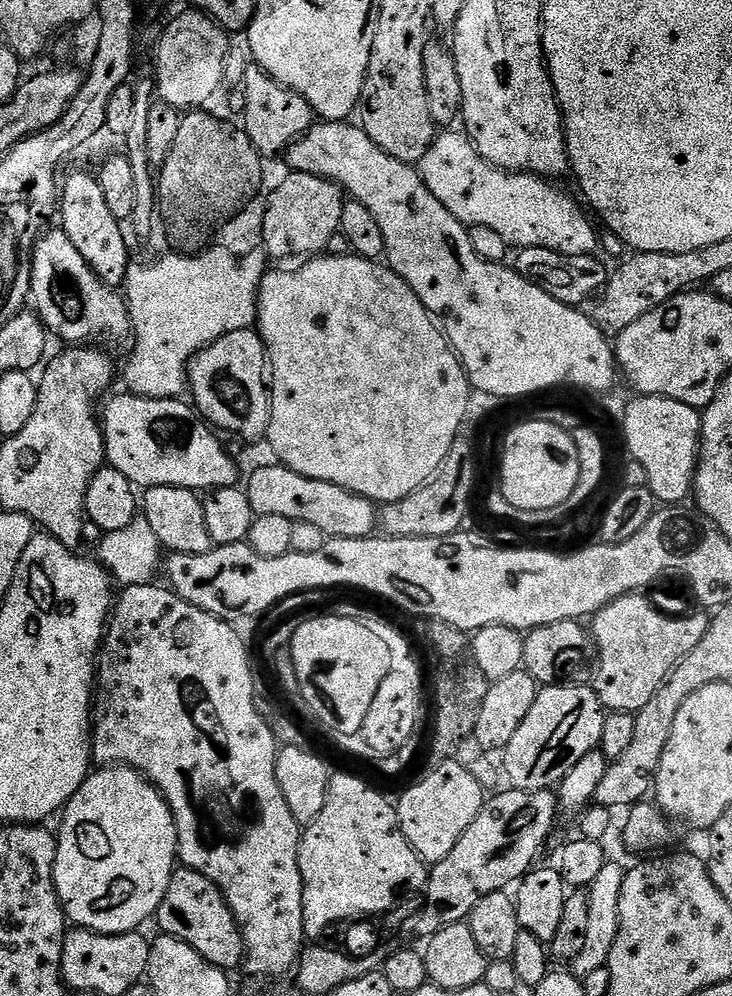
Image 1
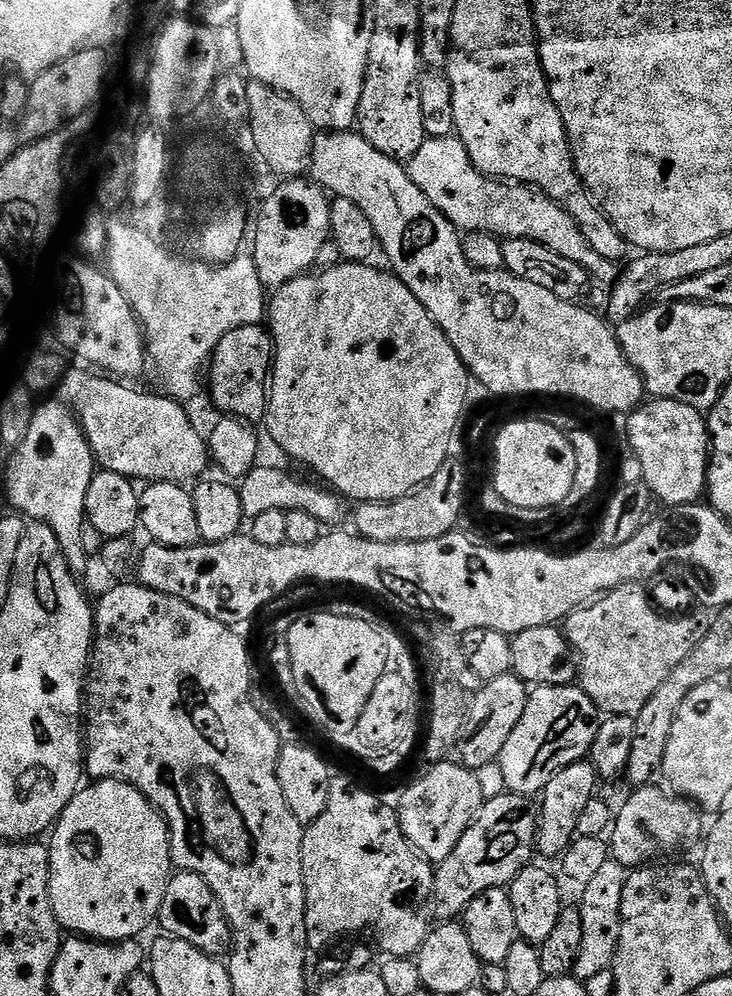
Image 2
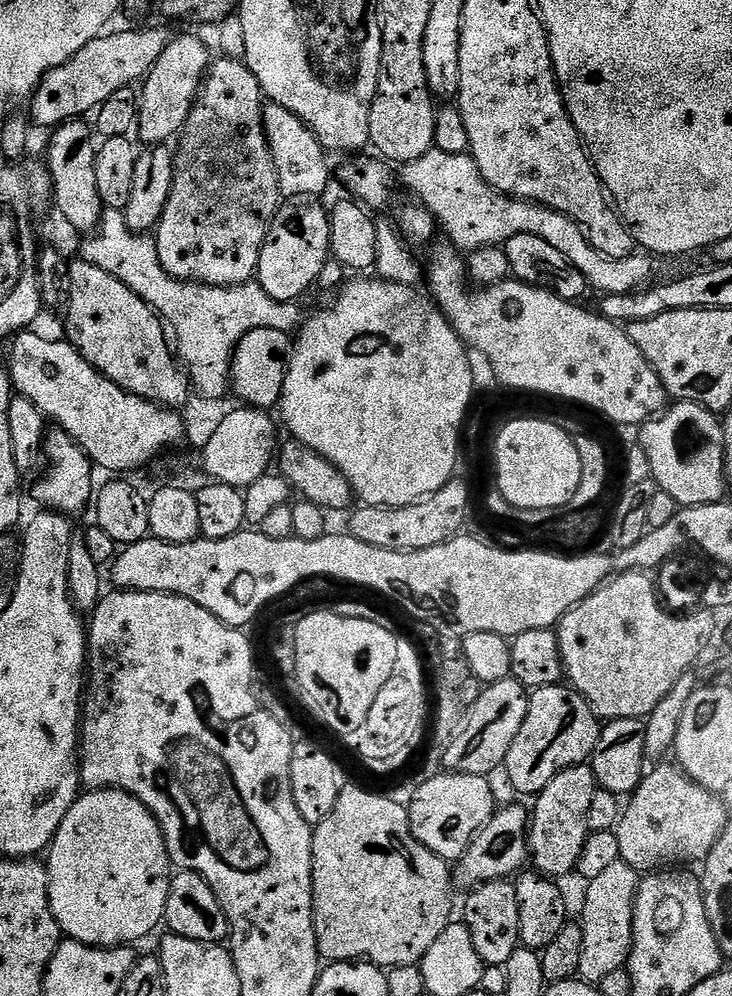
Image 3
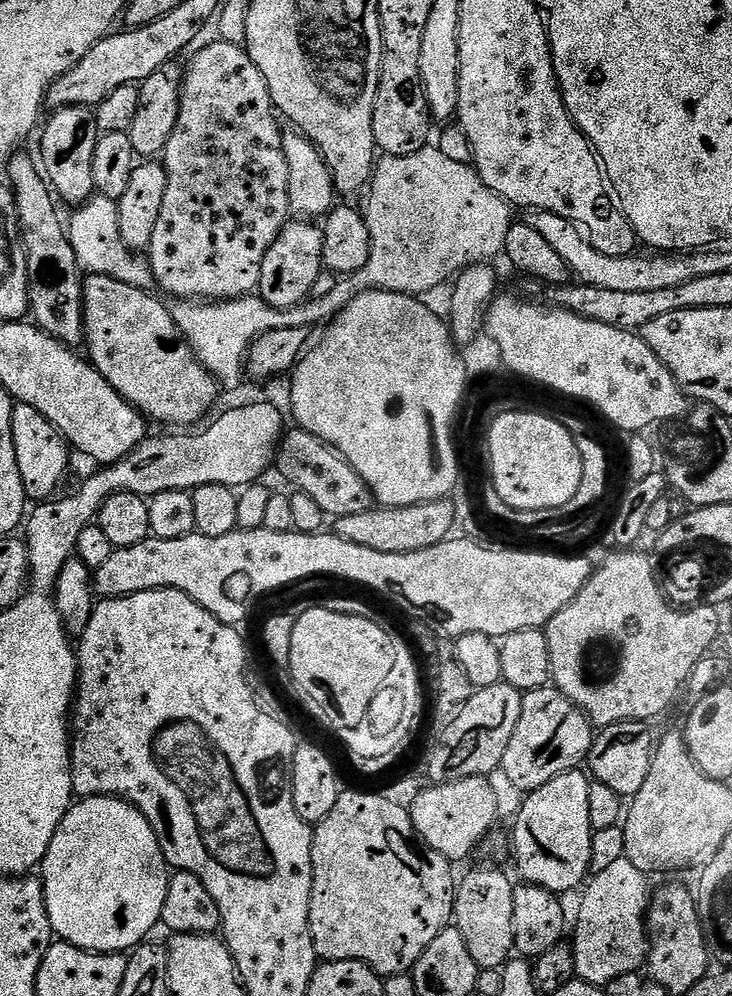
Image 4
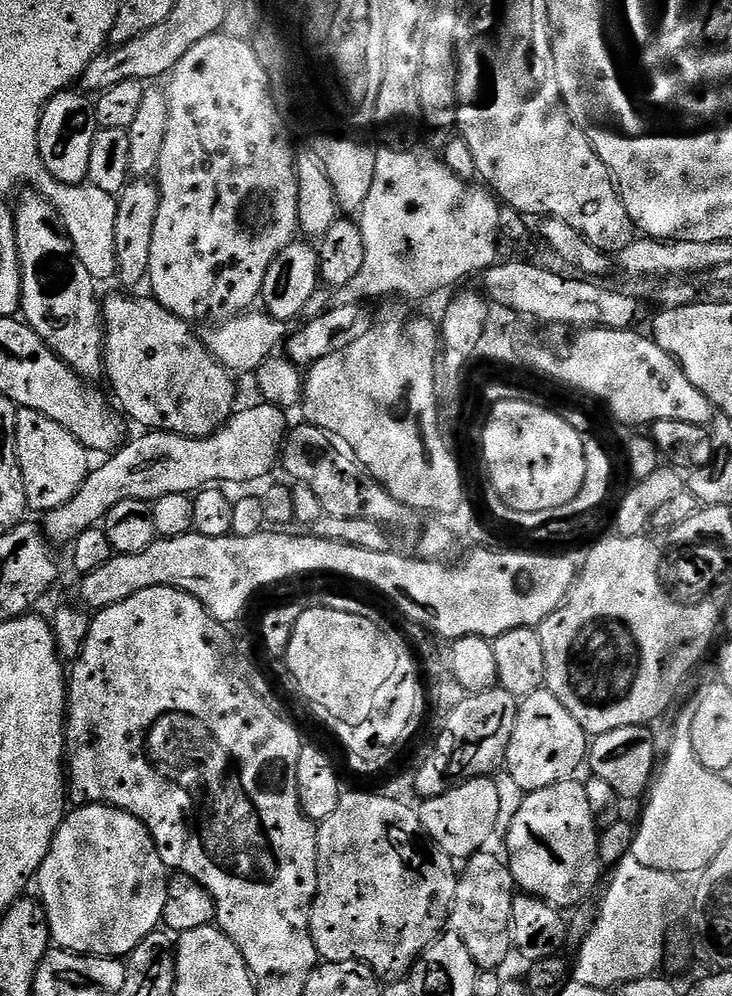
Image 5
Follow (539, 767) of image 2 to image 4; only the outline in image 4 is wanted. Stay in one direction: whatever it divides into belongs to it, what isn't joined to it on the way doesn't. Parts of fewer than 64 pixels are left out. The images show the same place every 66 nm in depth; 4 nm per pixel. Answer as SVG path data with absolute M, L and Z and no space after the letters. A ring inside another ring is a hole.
M555 686L535 688L533 692L523 693L523 698L522 714L518 718L518 726L514 726L514 734L510 734L502 770L510 777L510 782L518 786L520 792L527 794L546 786L546 782L561 776L563 772L579 769L587 761L594 739L594 725L585 712L574 706L574 702L566 699Z

